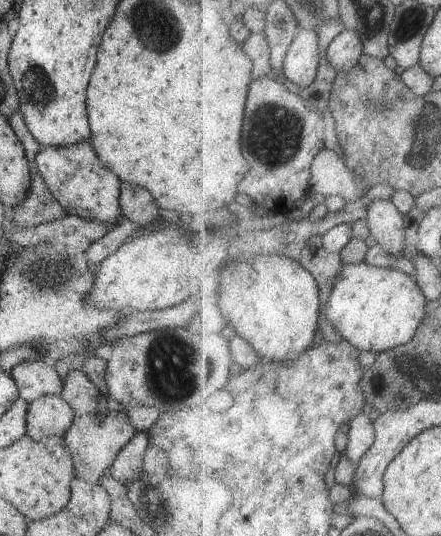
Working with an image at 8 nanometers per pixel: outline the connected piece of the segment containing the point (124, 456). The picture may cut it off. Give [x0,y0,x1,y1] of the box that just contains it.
[112,432,149,486]

